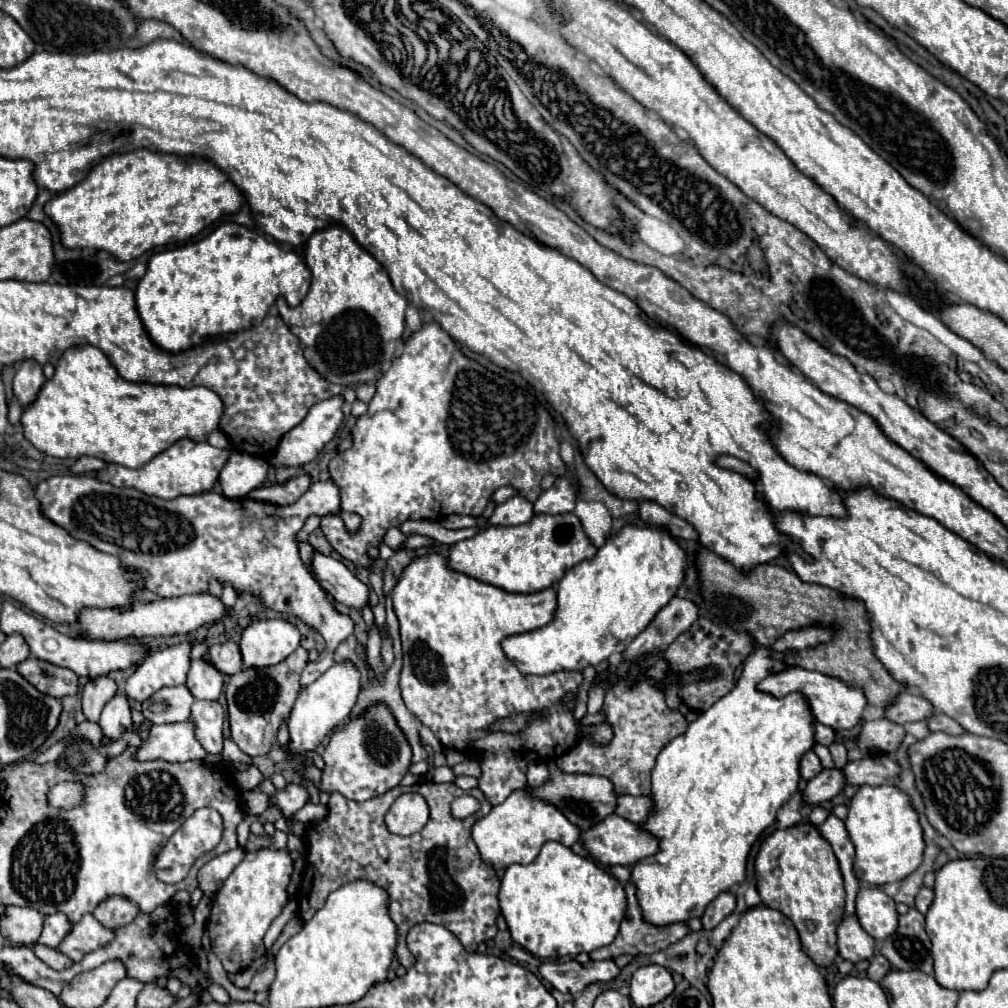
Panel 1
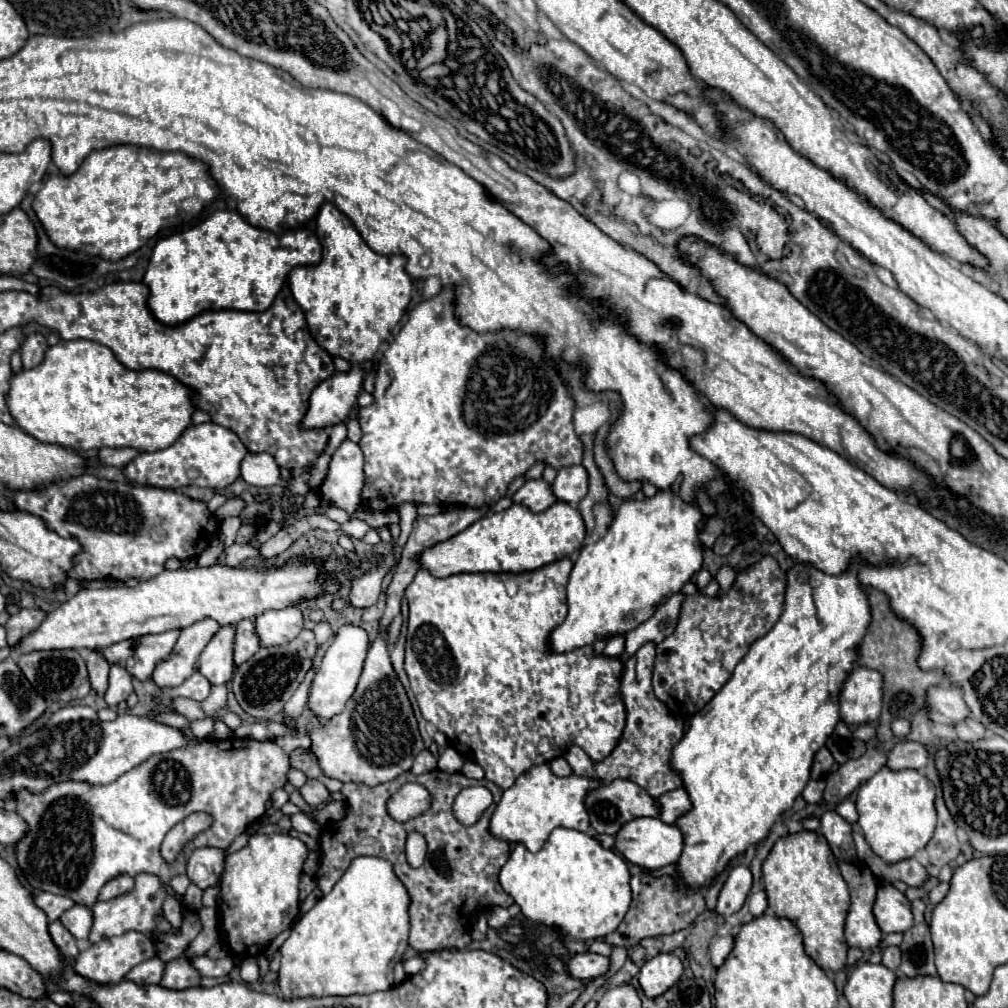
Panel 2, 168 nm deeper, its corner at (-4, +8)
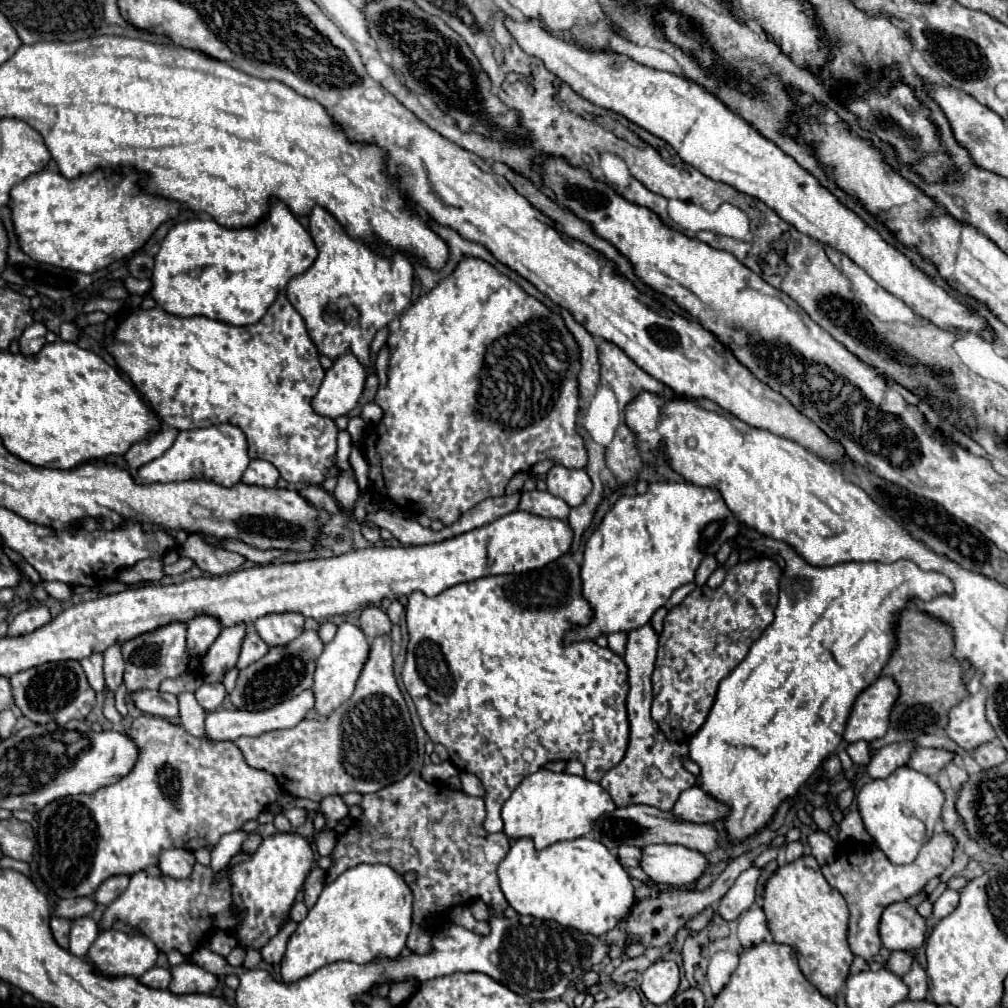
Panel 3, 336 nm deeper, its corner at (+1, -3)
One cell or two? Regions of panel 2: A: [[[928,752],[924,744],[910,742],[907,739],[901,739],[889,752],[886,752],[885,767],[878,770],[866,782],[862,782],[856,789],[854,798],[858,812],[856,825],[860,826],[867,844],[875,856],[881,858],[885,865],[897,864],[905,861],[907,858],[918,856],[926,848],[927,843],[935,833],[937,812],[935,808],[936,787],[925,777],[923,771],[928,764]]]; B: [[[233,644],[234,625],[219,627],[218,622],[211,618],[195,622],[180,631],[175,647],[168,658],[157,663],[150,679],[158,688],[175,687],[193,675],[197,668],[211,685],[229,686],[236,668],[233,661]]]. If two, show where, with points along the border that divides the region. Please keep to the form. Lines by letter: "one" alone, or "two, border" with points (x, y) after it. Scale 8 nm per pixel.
A: two, border (885, 767), (894, 771), (911, 768), (922, 772)
B: two, border (219, 627), (200, 652), (196, 663), (197, 667)

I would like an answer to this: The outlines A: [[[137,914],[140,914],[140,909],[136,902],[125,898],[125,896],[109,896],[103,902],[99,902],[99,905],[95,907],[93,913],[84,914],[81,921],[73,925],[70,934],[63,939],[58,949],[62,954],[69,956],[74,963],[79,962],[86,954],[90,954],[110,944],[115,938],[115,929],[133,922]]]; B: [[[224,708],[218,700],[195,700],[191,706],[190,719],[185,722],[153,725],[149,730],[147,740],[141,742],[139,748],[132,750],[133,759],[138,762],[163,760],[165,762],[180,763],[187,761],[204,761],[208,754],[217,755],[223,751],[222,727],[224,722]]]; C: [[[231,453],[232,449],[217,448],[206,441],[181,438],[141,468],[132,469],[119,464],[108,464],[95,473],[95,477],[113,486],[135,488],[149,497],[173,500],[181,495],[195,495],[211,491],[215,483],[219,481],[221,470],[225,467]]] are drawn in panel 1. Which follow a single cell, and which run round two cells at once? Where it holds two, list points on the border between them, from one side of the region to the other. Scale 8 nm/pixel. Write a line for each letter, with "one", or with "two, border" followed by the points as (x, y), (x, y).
A: two, border (92, 913), (103, 925), (114, 929)
B: two, border (190, 719), (194, 725), (196, 740), (208, 753)
C: one

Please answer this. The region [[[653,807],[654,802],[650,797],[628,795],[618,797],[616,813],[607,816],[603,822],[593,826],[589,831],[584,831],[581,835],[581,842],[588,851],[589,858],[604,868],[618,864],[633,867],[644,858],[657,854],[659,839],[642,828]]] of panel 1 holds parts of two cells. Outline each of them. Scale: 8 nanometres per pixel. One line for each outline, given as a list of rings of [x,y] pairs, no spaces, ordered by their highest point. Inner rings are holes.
[[[621,795],[618,797],[616,814],[630,820],[630,822],[642,825],[647,822],[653,807],[654,802],[650,797]]]
[[[616,813],[607,816],[603,822],[593,826],[589,831],[584,831],[581,835],[581,842],[588,851],[589,858],[604,868],[618,864],[633,867],[637,862],[659,851],[659,839],[656,836],[644,830],[642,825],[630,822],[622,816],[617,816]]]

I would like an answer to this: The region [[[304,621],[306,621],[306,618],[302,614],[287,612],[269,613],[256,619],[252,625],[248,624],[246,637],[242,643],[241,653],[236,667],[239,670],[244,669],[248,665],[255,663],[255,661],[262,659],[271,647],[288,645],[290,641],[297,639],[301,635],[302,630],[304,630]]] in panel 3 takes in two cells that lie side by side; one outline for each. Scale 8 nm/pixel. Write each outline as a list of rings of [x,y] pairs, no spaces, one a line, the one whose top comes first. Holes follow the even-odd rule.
[[[269,613],[256,619],[252,625],[267,646],[277,647],[297,639],[304,630],[304,621],[306,618],[300,613]]]
[[[248,624],[246,637],[242,643],[241,653],[239,655],[236,667],[241,670],[255,661],[258,661],[268,653],[271,647],[261,639],[260,634],[256,632],[253,625]]]

